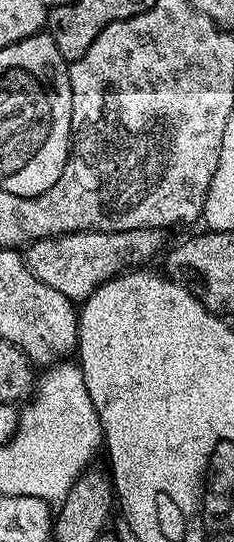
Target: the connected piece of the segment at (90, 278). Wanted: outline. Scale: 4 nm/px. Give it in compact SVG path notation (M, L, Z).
M135 229L133 231L78 231L57 235L54 239L36 239L26 248L27 267L49 289L57 289L66 299L88 299L105 281L117 278L125 271L142 268L163 247L162 230Z

